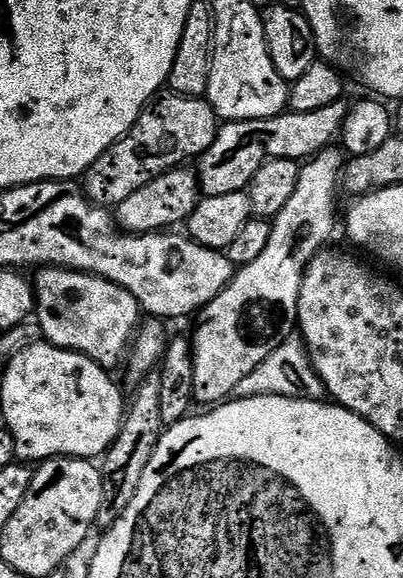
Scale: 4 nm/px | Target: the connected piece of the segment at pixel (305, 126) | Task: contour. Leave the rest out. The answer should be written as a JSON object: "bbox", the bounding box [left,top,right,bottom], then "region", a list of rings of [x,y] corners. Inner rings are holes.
{"bbox":[195,101,350,196],"region":[[[342,101],[335,105],[326,105],[324,109],[315,109],[315,113],[295,113],[289,111],[266,119],[244,119],[238,123],[225,121],[217,128],[217,136],[211,145],[199,156],[195,163],[197,182],[206,196],[235,193],[245,191],[250,181],[259,173],[259,169],[272,159],[296,159],[308,161],[323,148],[330,146],[340,136],[341,127],[349,112],[350,104]]]}

